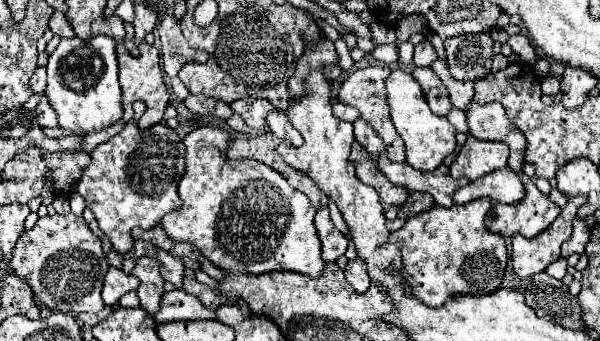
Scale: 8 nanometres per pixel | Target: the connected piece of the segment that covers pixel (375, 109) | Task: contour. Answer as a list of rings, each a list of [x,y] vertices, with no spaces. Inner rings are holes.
[[[366,67],[366,69],[356,69],[354,73],[350,73],[346,77],[346,81],[342,83],[340,87],[340,93],[338,93],[338,101],[346,103],[346,105],[352,105],[360,111],[362,119],[366,119],[374,131],[380,135],[380,139],[384,141],[386,145],[386,155],[390,161],[404,161],[404,143],[400,139],[400,135],[396,133],[394,129],[394,123],[390,119],[390,111],[388,111],[388,103],[386,103],[386,79],[390,75],[390,67]]]

